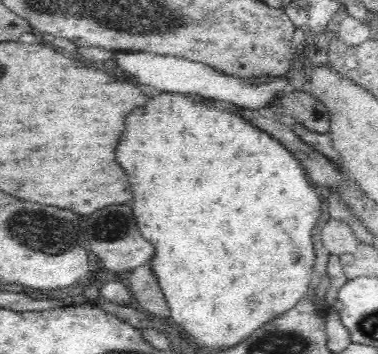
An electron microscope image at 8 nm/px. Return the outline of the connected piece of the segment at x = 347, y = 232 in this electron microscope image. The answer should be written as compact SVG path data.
M331 218L323 226L321 238L330 254L338 256L353 254L361 243L349 224Z

